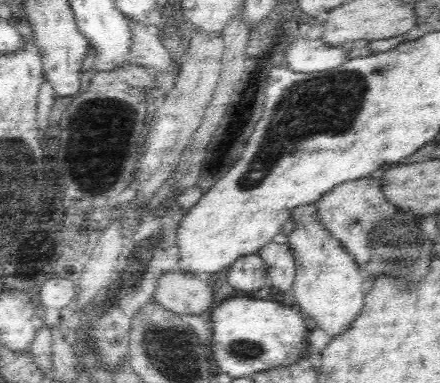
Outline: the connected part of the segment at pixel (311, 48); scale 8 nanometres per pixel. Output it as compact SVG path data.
M320 36L313 40L299 38L289 45L285 53L285 62L291 71L297 73L327 71L349 59L347 54L349 48L349 45L331 47L323 43Z

